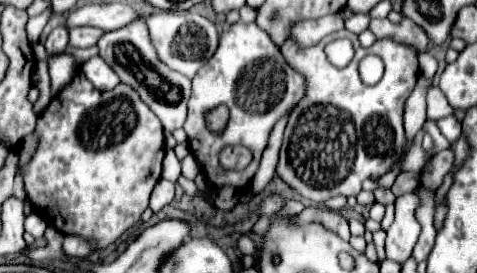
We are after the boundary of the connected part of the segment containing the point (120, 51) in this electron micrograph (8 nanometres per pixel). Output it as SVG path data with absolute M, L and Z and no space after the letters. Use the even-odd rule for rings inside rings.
M144 19L132 21L130 25L118 31L102 35L102 39L98 41L98 49L100 57L112 67L112 71L120 77L120 81L130 85L142 97L142 101L156 113L166 133L174 133L176 129L184 127L188 113L188 99L192 95L192 81L182 73L172 71L158 59Z

